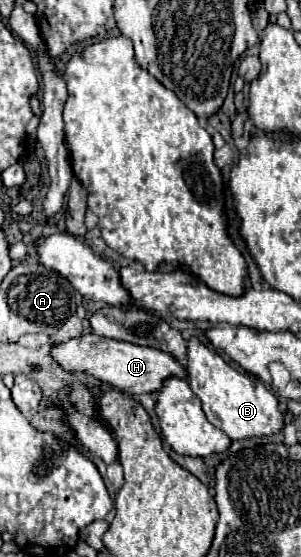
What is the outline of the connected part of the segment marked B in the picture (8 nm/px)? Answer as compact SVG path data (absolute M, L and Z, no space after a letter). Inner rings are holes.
M190 337L186 345L188 383L190 389L202 399L204 413L212 425L222 429L234 441L248 437L266 437L278 433L284 427L276 395L270 389L266 389L266 385L260 383L258 377L230 367L214 349L204 345L198 337Z

